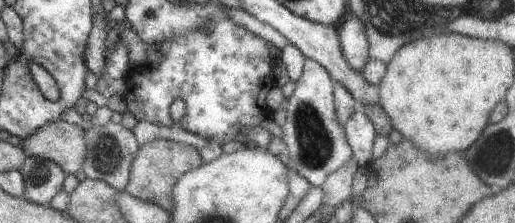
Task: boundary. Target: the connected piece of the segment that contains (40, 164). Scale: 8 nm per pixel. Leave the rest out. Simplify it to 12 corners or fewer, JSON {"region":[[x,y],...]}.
{"region":[[29,155],[19,172],[23,200],[47,207],[66,174]]}

